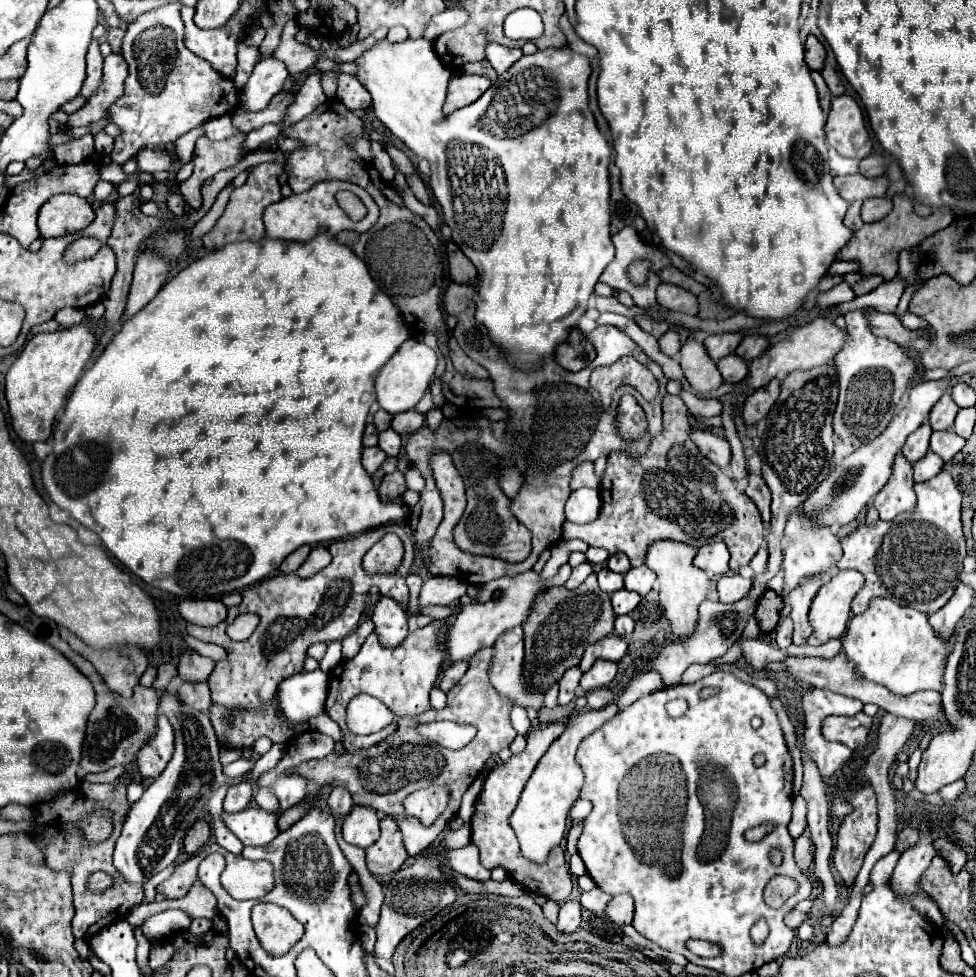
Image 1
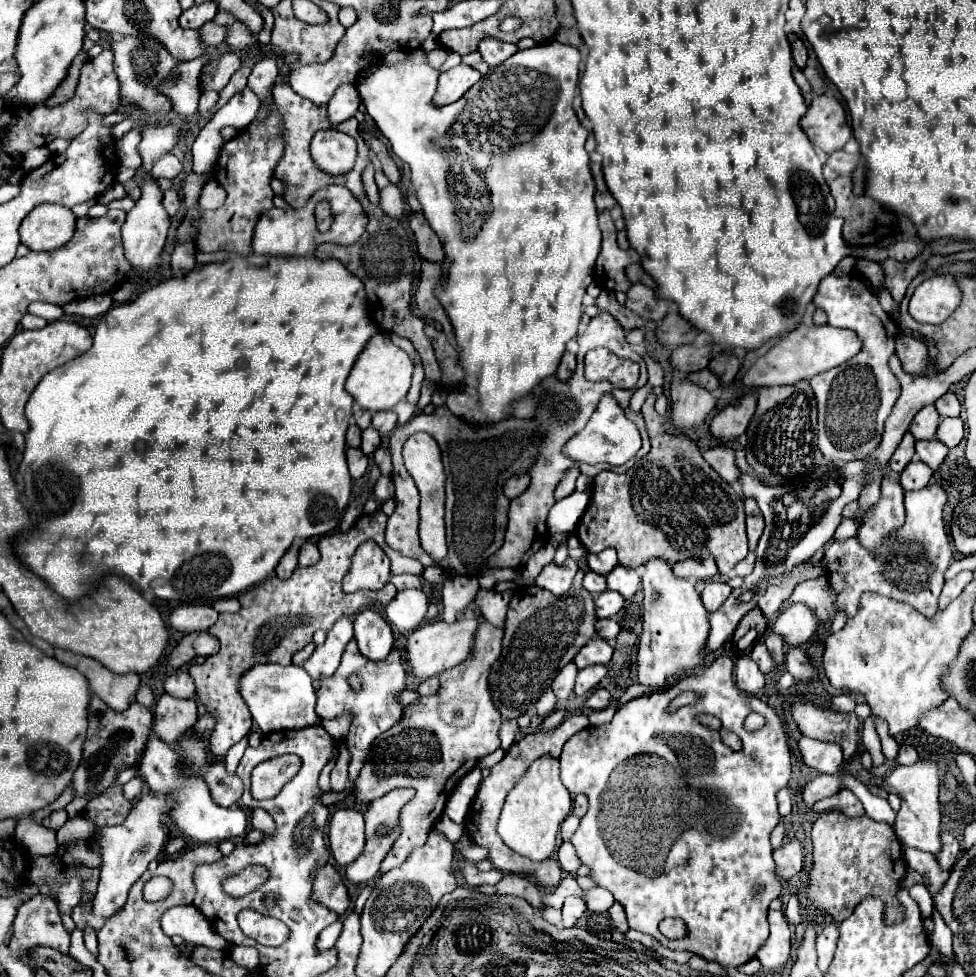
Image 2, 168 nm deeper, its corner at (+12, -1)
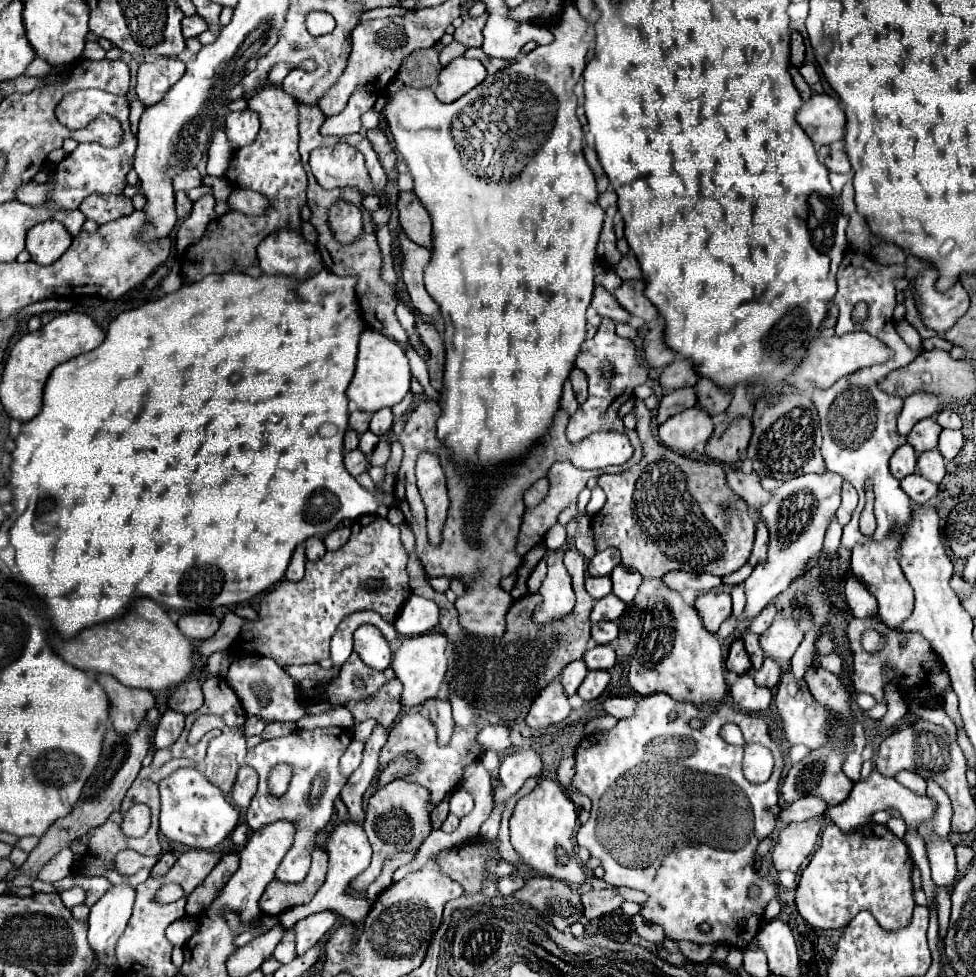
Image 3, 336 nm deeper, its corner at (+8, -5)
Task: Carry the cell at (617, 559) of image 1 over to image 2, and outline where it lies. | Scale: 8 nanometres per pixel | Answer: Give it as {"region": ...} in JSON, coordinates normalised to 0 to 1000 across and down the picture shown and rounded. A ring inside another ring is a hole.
{"region":[[[619,562],[617,566],[602,566],[600,574],[602,574],[602,580],[615,589],[623,589],[633,578],[633,570],[629,562]]]}

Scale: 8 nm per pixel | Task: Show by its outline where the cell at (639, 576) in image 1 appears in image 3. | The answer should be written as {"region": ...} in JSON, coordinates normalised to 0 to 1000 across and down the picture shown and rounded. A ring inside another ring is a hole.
{"region":[[[633,578],[627,584],[625,593],[627,593],[627,607],[631,611],[635,611],[637,615],[641,615],[641,617],[645,617],[650,613],[652,605],[654,605],[654,601],[658,597],[656,586],[652,586],[650,582],[643,582],[639,578]]]}

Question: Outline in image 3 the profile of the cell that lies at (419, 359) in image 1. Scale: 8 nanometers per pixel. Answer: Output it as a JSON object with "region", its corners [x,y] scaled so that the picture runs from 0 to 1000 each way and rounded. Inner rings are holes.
{"region":[[[379,337],[373,339],[369,345],[365,382],[355,398],[357,408],[363,410],[367,419],[375,423],[383,423],[393,417],[404,417],[420,400],[420,388],[422,388],[422,382],[420,382],[420,374],[418,374],[418,365],[414,363],[414,357],[406,349],[398,347],[387,339],[379,339]]]}

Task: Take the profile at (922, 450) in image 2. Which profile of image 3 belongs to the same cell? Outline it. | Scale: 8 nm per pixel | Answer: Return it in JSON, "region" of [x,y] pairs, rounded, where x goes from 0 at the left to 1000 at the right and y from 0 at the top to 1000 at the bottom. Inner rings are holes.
{"region":[[[961,460],[945,464],[941,468],[941,482],[945,488],[949,488],[955,494],[963,494],[969,486],[969,478],[967,478],[967,468],[963,466]]]}

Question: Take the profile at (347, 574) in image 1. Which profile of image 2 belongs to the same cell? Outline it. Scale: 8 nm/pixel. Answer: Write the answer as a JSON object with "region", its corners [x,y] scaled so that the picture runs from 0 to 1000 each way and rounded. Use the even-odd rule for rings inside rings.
{"region":[[[385,523],[381,527],[371,527],[369,539],[361,539],[357,546],[338,546],[332,548],[326,554],[330,572],[320,578],[320,580],[305,580],[303,586],[297,593],[285,593],[277,597],[277,593],[264,597],[252,607],[244,609],[244,615],[248,623],[244,627],[227,627],[213,644],[217,650],[225,654],[225,666],[213,675],[209,681],[197,681],[193,687],[201,699],[201,711],[205,718],[211,722],[213,728],[223,730],[223,740],[221,746],[215,752],[215,763],[213,763],[213,779],[230,779],[232,769],[242,763],[250,752],[256,750],[258,746],[258,732],[254,730],[254,724],[250,722],[246,709],[242,707],[242,697],[250,685],[256,685],[262,679],[287,679],[287,681],[297,681],[297,675],[303,666],[314,662],[320,656],[322,646],[332,644],[336,646],[346,632],[352,627],[369,627],[375,621],[387,621],[393,623],[404,611],[406,611],[406,601],[398,597],[391,605],[367,605],[367,607],[352,607],[350,605],[350,593],[359,584],[359,570],[365,566],[367,558],[373,554],[383,554],[387,556],[395,568],[400,570],[400,584],[402,589],[412,589],[412,586],[432,586],[432,578],[426,572],[414,570],[412,566],[404,564],[400,558],[393,554],[393,541],[398,529],[391,523]],[[291,634],[299,636],[289,650],[287,650],[287,638]]]}

